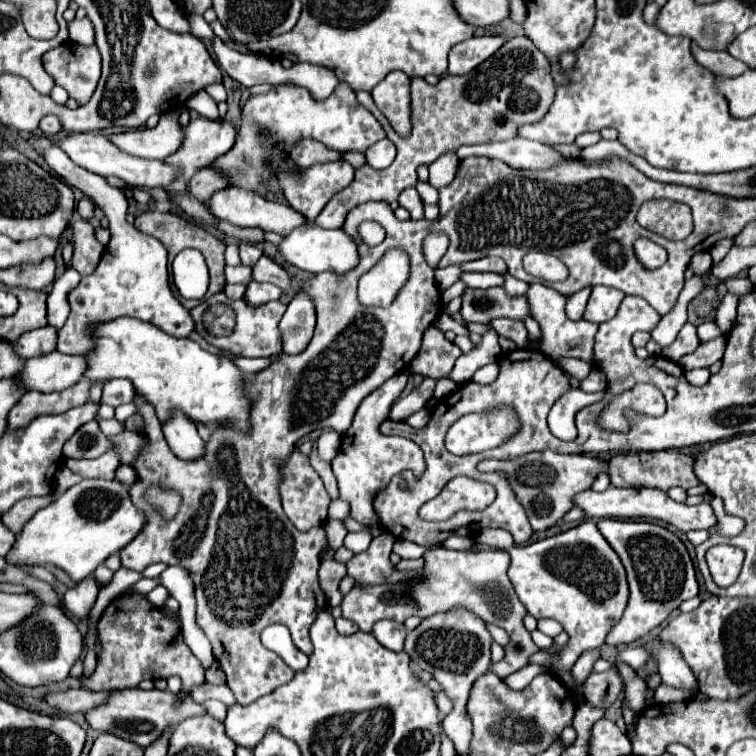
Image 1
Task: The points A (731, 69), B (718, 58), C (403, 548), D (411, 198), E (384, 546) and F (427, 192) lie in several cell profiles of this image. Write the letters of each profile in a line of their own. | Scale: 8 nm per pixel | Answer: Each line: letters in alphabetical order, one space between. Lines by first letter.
A B
C
D
E
F

